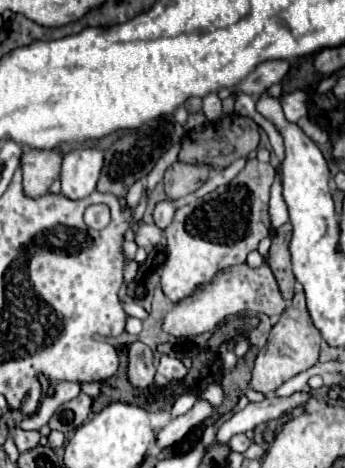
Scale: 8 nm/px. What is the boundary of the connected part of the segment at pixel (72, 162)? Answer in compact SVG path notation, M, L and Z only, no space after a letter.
M76 148L64 156L62 162L62 194L68 198L84 198L96 190L104 162L100 148Z

